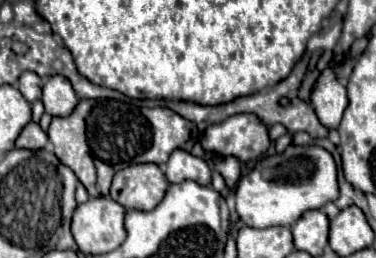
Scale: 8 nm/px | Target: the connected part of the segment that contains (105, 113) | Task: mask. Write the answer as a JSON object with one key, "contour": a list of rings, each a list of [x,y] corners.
{"contour":[[[80,100],[70,116],[52,118],[52,124],[48,128],[48,138],[54,146],[56,158],[68,168],[72,168],[72,172],[84,184],[90,196],[108,196],[114,174],[126,166],[140,162],[154,162],[158,166],[164,166],[174,150],[180,148],[188,152],[198,142],[198,136],[200,132],[196,124],[184,120],[170,108],[138,108],[120,100]]]}

